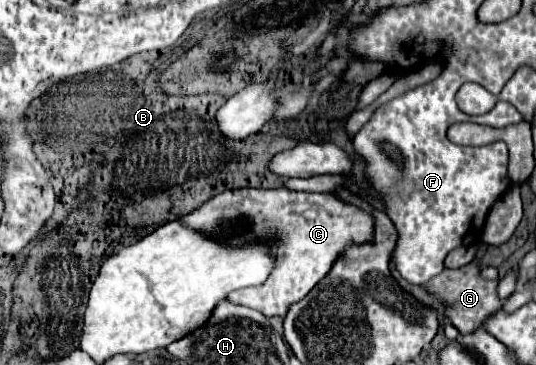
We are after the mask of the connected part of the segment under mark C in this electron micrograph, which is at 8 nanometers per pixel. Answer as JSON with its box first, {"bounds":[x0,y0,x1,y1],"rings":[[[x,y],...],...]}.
{"bounds":[178,187,374,319],"rings":[[[284,187],[224,191],[178,221],[220,243],[242,247],[260,241],[268,247],[276,263],[268,279],[258,287],[238,289],[226,297],[230,303],[256,309],[268,319],[284,317],[290,303],[304,299],[348,245],[370,241],[374,229],[374,219],[366,211],[342,203],[332,193],[304,193]]]}

